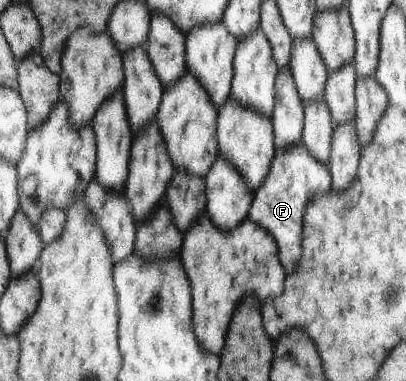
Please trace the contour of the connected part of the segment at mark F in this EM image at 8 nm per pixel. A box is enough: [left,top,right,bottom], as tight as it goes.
[248,143,333,276]

